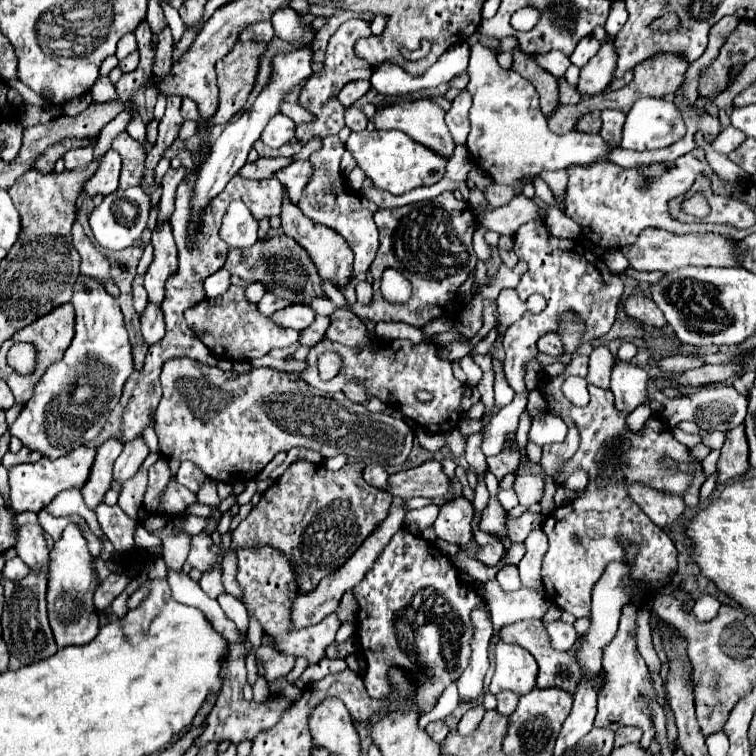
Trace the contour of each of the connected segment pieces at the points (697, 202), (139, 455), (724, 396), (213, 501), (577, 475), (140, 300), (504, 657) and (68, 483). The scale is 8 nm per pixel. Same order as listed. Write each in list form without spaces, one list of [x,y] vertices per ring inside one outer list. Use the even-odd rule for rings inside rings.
[[[695,192],[691,198],[683,200],[681,202],[681,210],[687,212],[687,214],[693,214],[693,216],[707,216],[709,214],[709,204],[703,196],[703,192]]]
[[[135,438],[129,444],[125,444],[123,452],[115,460],[113,480],[115,482],[125,482],[125,480],[133,478],[133,474],[139,470],[139,466],[147,458],[147,454],[149,454],[149,450],[147,450],[147,446],[145,446],[145,442],[141,438]]]
[[[653,380],[648,381],[648,393],[650,399],[661,401],[665,406],[665,410],[661,412],[661,418],[667,426],[675,428],[679,422],[683,420],[693,420],[701,430],[705,432],[713,432],[713,430],[721,430],[727,432],[731,428],[737,428],[745,414],[747,414],[747,398],[741,396],[733,386],[717,386],[717,388],[701,388],[697,392],[691,394],[683,394],[677,398],[667,398],[664,394],[658,391],[653,383]]]
[[[207,480],[203,484],[203,488],[197,492],[197,500],[199,500],[199,504],[209,506],[211,508],[211,516],[209,518],[213,518],[215,522],[219,522],[219,518],[221,518],[221,510],[219,510],[221,498],[217,496],[217,488],[215,488],[213,480]]]
[[[584,470],[574,472],[564,483],[569,490],[581,490],[588,484],[588,476]]]
[[[135,278],[133,280],[133,298],[135,298],[135,310],[141,314],[147,306],[147,294],[145,294],[145,288],[143,288],[143,278]]]
[[[499,642],[497,644],[497,668],[489,684],[489,690],[493,694],[501,690],[511,690],[523,696],[535,688],[537,670],[539,668],[537,668],[535,658],[525,648]]]
[[[79,446],[73,452],[57,458],[57,460],[49,460],[49,458],[41,458],[35,464],[17,464],[9,470],[9,484],[11,484],[11,506],[13,512],[23,512],[23,510],[31,510],[31,512],[39,512],[41,508],[45,508],[59,492],[63,490],[71,490],[77,488],[81,490],[85,486],[85,482],[89,480],[91,474],[91,466],[95,460],[97,450],[91,446]]]

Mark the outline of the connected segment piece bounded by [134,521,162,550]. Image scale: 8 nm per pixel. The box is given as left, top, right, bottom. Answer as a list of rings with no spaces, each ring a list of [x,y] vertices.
[[[138,521],[134,533],[134,540],[137,547],[147,550],[162,545],[161,539],[146,531],[143,524]]]

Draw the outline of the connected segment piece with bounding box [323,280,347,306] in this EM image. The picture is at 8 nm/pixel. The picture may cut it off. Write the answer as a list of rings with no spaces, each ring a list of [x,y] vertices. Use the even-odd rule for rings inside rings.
[[[323,280],[323,292],[325,292],[331,300],[335,300],[337,306],[345,306],[345,304],[347,304],[347,300],[343,298],[343,294],[337,290],[337,286],[335,286],[331,280]]]

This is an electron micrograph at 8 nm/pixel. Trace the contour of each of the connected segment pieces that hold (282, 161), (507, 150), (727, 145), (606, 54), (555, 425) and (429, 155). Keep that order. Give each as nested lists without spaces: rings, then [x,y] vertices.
[[[259,158],[257,162],[247,162],[237,174],[241,178],[255,178],[255,180],[263,180],[263,178],[271,178],[277,170],[281,170],[283,166],[291,164],[291,158]]]
[[[475,32],[469,38],[471,58],[469,58],[469,86],[473,96],[473,106],[469,112],[471,132],[467,138],[467,148],[481,170],[485,170],[497,184],[513,186],[519,194],[517,182],[523,176],[537,176],[543,170],[563,170],[571,164],[593,164],[609,158],[615,150],[599,134],[553,134],[545,126],[545,116],[539,108],[539,94],[527,78],[521,78],[513,70],[505,70],[497,62],[497,54],[479,42]]]
[[[729,126],[729,128],[721,130],[721,134],[713,140],[711,148],[717,150],[717,152],[721,152],[721,154],[729,154],[729,150],[735,150],[745,138],[747,138],[745,134],[741,134],[737,128]]]
[[[605,42],[601,46],[601,50],[581,68],[577,92],[593,96],[593,94],[605,90],[613,80],[615,66],[617,66],[617,50],[615,50],[613,42]]]
[[[537,414],[531,420],[531,430],[529,430],[529,440],[545,446],[553,442],[563,442],[567,436],[567,426],[563,420],[553,420],[549,414]]]
[[[397,130],[353,132],[345,142],[345,148],[355,156],[357,166],[373,180],[373,184],[391,194],[405,194],[413,188],[435,184],[443,178],[445,166],[447,166],[445,156],[433,152],[431,148],[411,140],[405,132],[397,132]]]

